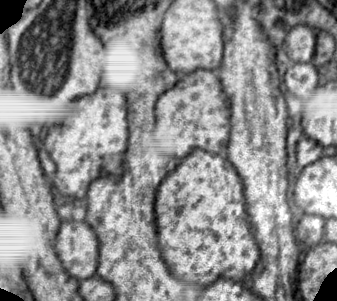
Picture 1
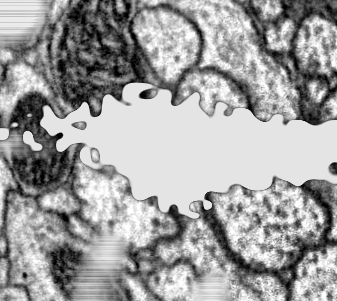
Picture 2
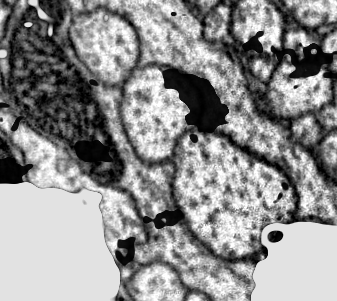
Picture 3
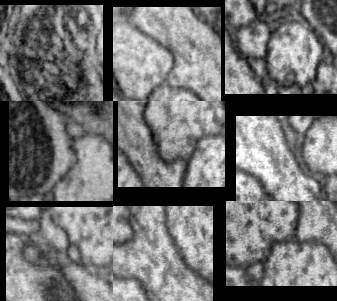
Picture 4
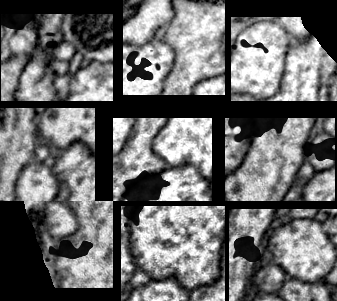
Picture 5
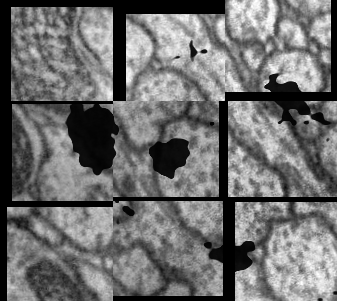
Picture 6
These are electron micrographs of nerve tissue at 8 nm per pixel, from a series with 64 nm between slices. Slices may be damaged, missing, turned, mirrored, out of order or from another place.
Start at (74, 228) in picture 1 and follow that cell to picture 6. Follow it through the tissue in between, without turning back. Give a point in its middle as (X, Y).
(133, 268)

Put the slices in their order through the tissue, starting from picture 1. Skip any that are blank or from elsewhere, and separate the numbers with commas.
1, 5, 4, 6, 2, 3

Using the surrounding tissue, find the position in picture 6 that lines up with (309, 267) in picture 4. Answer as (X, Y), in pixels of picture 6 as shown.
(308, 241)

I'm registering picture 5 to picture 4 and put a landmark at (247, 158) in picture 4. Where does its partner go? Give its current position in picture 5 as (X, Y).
(234, 195)

